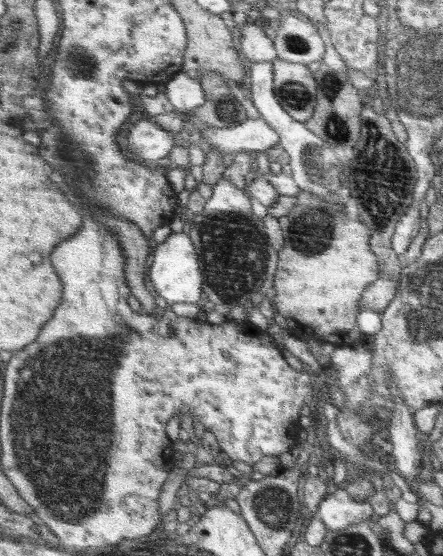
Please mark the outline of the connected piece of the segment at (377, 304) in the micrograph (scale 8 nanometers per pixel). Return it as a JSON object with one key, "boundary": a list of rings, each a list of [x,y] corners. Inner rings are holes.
{"boundary":[[[365,103],[360,112],[360,137],[354,146],[355,158],[351,160],[349,192],[357,202],[357,212],[371,231],[370,245],[380,262],[380,275],[376,282],[364,292],[360,311],[371,309],[381,312],[390,306],[395,298],[402,266],[398,254],[392,249],[390,238],[395,225],[406,208],[412,203],[413,189],[418,170],[406,146],[393,132],[390,121],[373,111],[372,103]]]}

